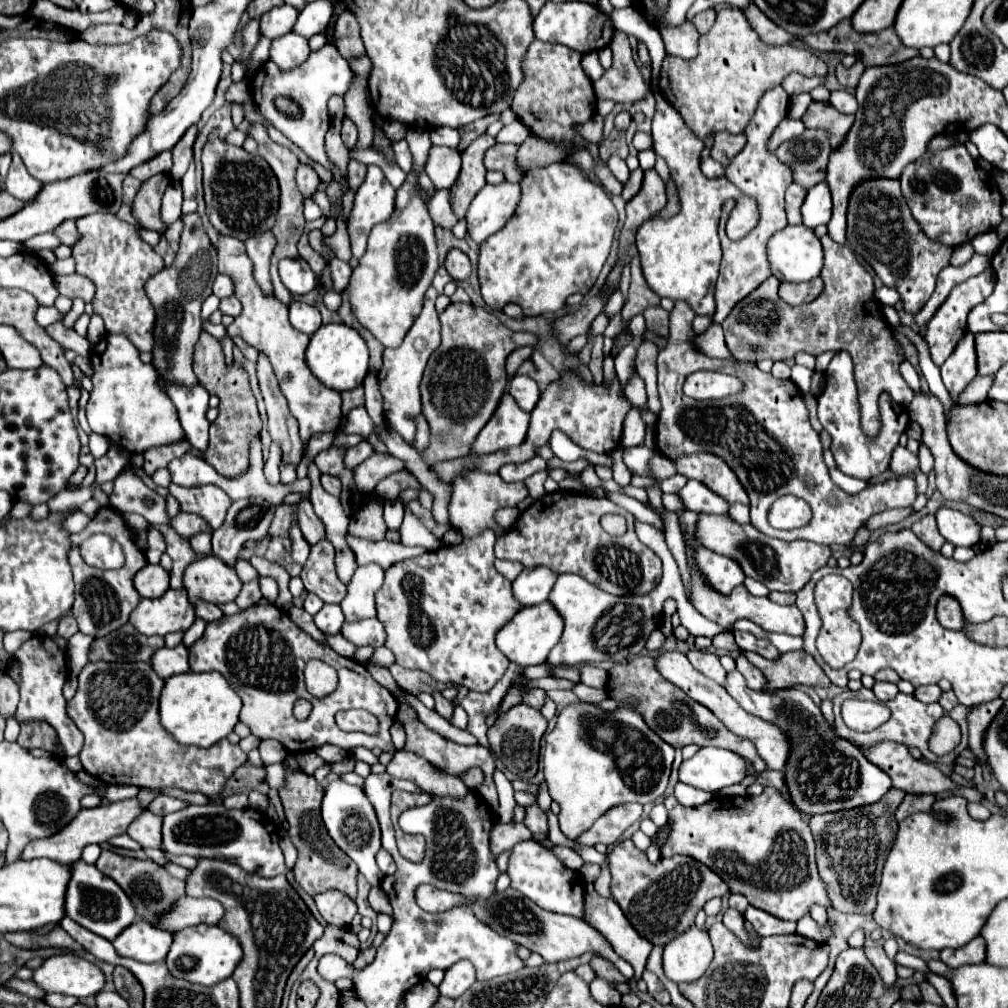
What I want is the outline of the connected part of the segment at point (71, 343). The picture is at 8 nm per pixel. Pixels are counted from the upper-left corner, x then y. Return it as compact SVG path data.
M60 322L48 326L46 332L48 332L58 344L62 344L62 346L68 348L68 350L78 352L80 356L90 356L90 352L92 352L92 346L88 344L86 338L82 338L82 336L76 334L72 328L66 328L66 326L60 324Z

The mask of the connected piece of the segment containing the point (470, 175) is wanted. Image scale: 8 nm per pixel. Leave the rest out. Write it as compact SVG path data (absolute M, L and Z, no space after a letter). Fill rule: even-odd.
M482 134L478 136L464 152L462 152L462 172L456 184L450 188L452 194L452 210L458 218L466 216L466 210L478 190L486 184L486 166L484 154L488 148L496 144L496 138Z

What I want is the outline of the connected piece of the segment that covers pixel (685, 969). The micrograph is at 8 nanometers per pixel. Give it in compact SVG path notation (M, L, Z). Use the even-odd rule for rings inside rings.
M692 926L664 946L664 974L676 984L694 982L706 972L712 954L708 932Z

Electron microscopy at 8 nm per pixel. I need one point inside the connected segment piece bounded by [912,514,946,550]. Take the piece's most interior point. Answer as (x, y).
(925, 528)

